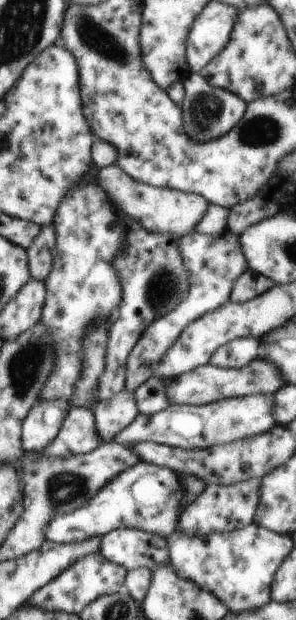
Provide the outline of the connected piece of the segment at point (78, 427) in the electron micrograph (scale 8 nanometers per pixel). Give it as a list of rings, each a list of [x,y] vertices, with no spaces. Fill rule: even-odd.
[[[71,406],[55,440],[49,442],[41,452],[28,452],[24,456],[70,458],[89,453],[101,444],[101,438],[94,429],[93,409]]]

